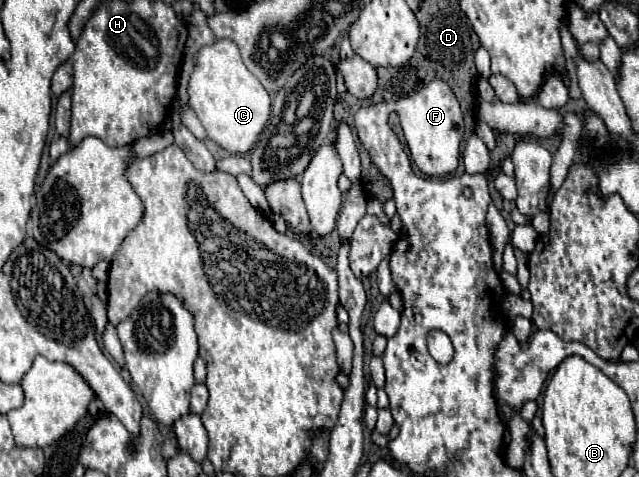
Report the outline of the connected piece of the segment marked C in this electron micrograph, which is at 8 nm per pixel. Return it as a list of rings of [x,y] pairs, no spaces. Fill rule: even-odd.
[[[219,39],[213,45],[199,49],[195,71],[189,79],[189,107],[203,123],[207,137],[229,153],[247,153],[255,147],[263,127],[271,115],[271,99],[265,87],[241,61],[239,49],[229,39]]]

